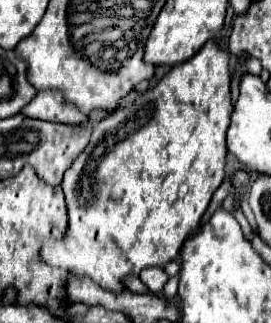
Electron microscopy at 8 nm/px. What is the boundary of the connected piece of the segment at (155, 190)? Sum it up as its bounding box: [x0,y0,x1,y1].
[40,39,234,291]

